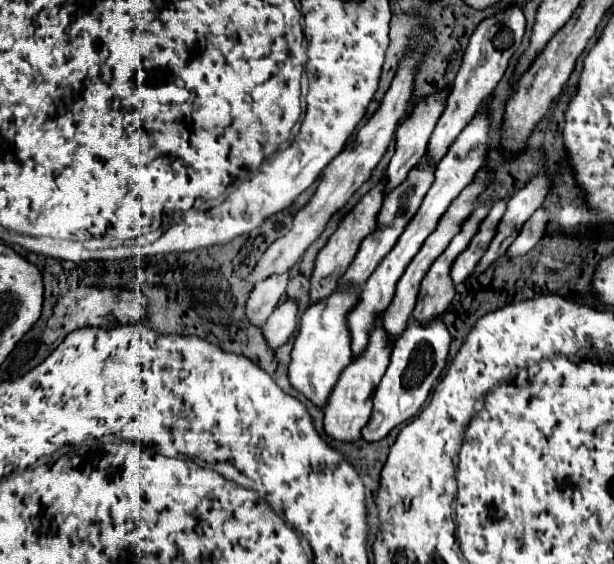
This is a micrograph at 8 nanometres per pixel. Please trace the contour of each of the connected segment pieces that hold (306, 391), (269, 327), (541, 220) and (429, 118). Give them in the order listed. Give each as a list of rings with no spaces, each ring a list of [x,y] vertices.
[[[338,286],[326,300],[312,304],[302,316],[298,336],[292,344],[292,362],[288,366],[288,380],[294,390],[304,394],[312,404],[324,408],[332,386],[338,382],[342,370],[352,362],[350,332],[346,328],[346,316],[358,302],[360,290],[352,286]]]
[[[286,300],[270,314],[266,324],[262,326],[262,334],[266,338],[266,344],[272,350],[278,350],[282,344],[286,344],[290,340],[290,336],[296,328],[296,312],[298,312],[296,302]]]
[[[540,208],[536,210],[536,214],[522,226],[520,234],[516,236],[516,240],[510,244],[510,248],[506,250],[506,258],[516,258],[516,256],[524,256],[546,232],[546,210]]]
[[[440,92],[440,94],[432,94],[428,98],[424,98],[422,102],[416,104],[414,112],[410,114],[410,118],[398,128],[396,132],[396,154],[392,156],[388,168],[386,168],[386,188],[384,188],[384,194],[388,194],[390,190],[394,190],[394,186],[398,186],[400,182],[406,180],[406,174],[424,158],[426,154],[426,142],[442,114],[442,110],[446,108],[446,98],[448,98],[448,92]]]

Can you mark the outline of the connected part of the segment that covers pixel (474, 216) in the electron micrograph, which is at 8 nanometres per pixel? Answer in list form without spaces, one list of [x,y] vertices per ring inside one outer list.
[[[476,206],[476,210],[470,214],[470,218],[462,224],[462,230],[452,238],[452,242],[448,244],[448,248],[434,260],[434,266],[430,266],[430,270],[426,272],[426,278],[424,278],[422,284],[420,284],[418,302],[416,302],[414,314],[412,314],[412,318],[414,318],[416,322],[426,324],[426,322],[430,322],[430,320],[442,316],[442,314],[446,312],[446,308],[450,306],[450,302],[452,302],[452,298],[454,298],[454,284],[452,284],[452,280],[450,280],[450,266],[452,266],[454,258],[470,244],[470,240],[472,240],[474,234],[478,232],[478,226],[480,226],[482,218],[488,214],[488,210],[490,210],[490,206]]]

